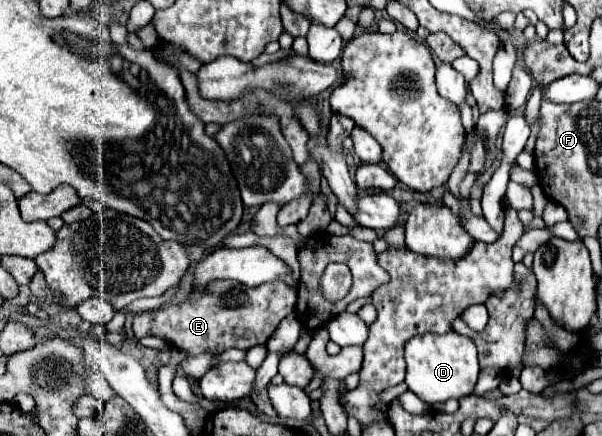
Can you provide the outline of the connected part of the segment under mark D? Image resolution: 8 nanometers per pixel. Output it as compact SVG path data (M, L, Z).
M449 331L445 335L425 333L409 339L405 343L405 361L407 361L405 383L425 403L461 399L473 391L479 377L477 349L473 341L455 331Z

